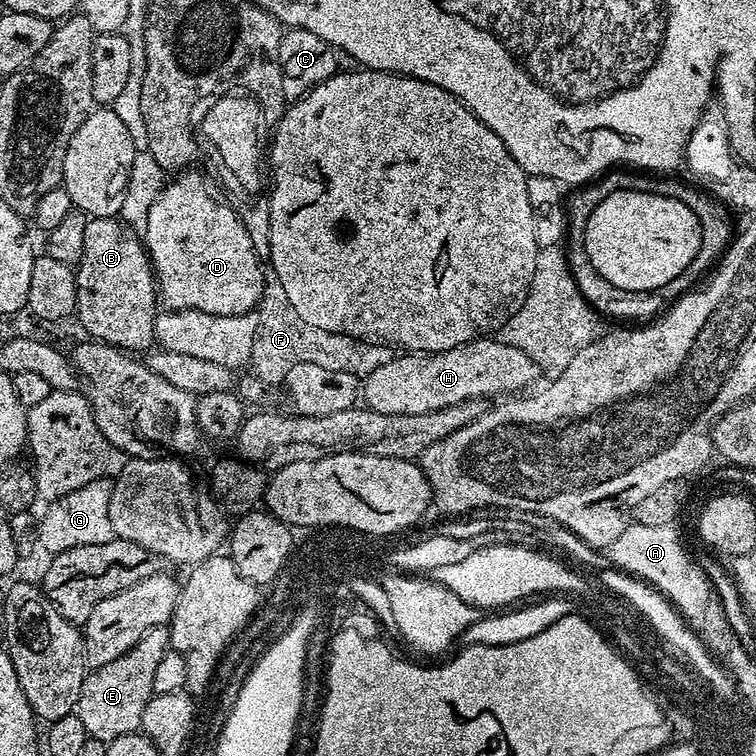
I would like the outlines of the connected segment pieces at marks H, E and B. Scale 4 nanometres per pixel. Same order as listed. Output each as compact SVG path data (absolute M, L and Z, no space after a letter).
M477 338L445 352L397 355L363 377L362 400L382 414L426 414L467 400L523 393L527 384L535 382L536 372L537 364L522 350L514 350L498 338Z
M152 628L129 652L114 658L114 662L106 662L106 666L89 671L75 715L82 718L91 739L111 742L120 736L131 736L141 727L143 711L154 695L155 674L169 648L169 629Z
M92 218L89 219L86 226L86 242L84 243L83 257L77 265L75 276L77 284L77 302L76 302L76 319L78 318L81 326L93 341L105 344L112 344L117 348L122 348L127 352L149 351L156 342L158 336L158 323L156 324L156 300L158 304L158 284L150 263L149 255L146 251L145 243L138 237L137 229L128 227L123 220L119 218Z

